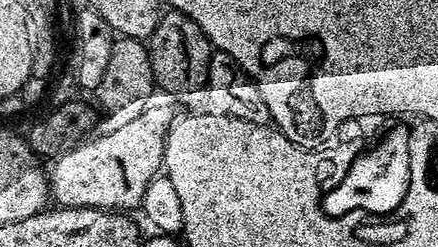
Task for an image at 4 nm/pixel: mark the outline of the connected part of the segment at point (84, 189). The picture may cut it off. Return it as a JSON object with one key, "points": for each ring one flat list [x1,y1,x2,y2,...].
{"points":[[148,105,140,113,140,117,134,118,128,125,123,125,121,129,116,129,116,133,108,133,107,135,99,134,98,139,95,137,87,138,85,141,78,144,77,147,71,147,70,150,65,151,64,154,57,156,53,160,54,168,51,166,48,171,48,178,50,180,50,199,57,204,58,207,98,207,101,211,117,211,119,213,130,213,141,208,142,198,148,189,150,182,159,175,164,167,164,153,166,152,166,135,170,132,170,126,174,122,176,115,166,107,154,107,155,105]]}

